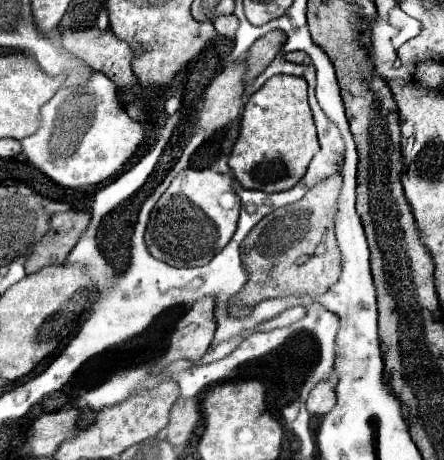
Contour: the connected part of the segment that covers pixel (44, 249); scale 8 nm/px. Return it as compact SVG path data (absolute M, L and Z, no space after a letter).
M71 209L67 213L55 213L51 217L51 227L47 237L43 237L33 253L25 261L25 271L35 273L47 265L61 265L65 263L67 255L79 241L81 233L87 229L91 221L91 211Z

